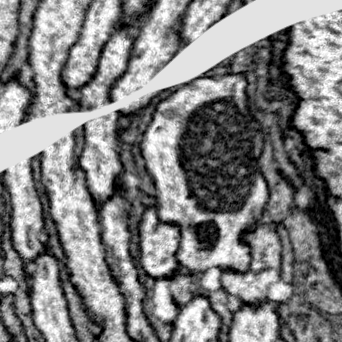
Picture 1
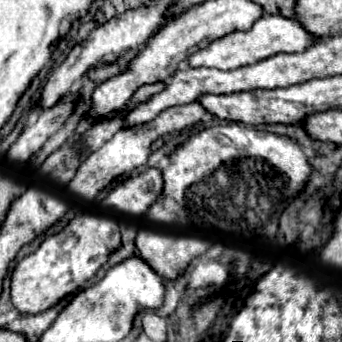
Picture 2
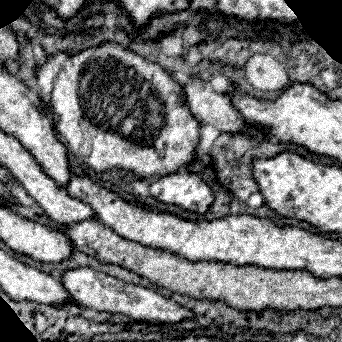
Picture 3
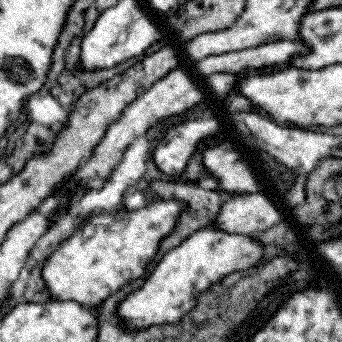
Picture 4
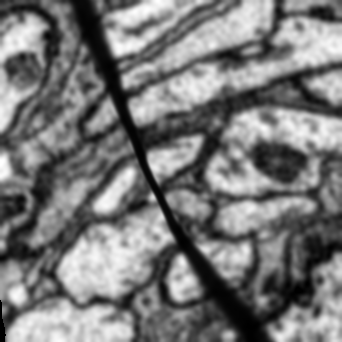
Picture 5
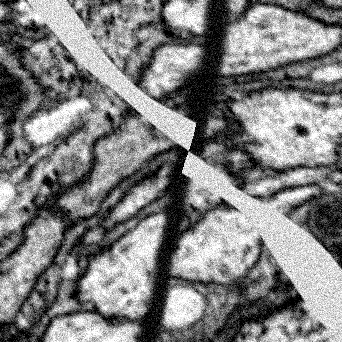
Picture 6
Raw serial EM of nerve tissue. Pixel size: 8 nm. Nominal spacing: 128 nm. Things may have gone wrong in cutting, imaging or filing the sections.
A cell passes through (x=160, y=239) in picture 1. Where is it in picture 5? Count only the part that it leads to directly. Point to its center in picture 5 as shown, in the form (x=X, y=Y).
(x=165, y=160)

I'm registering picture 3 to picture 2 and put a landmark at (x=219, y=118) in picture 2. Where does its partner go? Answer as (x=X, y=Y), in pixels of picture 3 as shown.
(x=82, y=169)

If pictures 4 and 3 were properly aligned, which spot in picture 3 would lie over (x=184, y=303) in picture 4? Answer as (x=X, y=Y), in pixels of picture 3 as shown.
(x=292, y=91)

